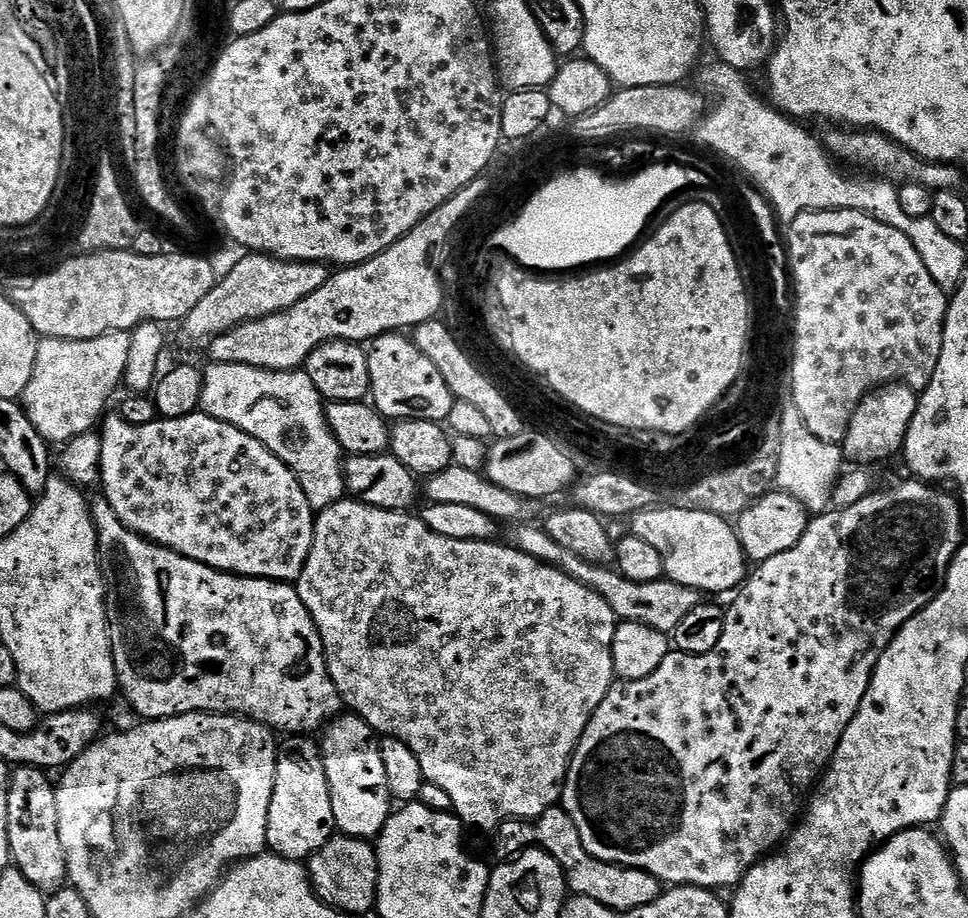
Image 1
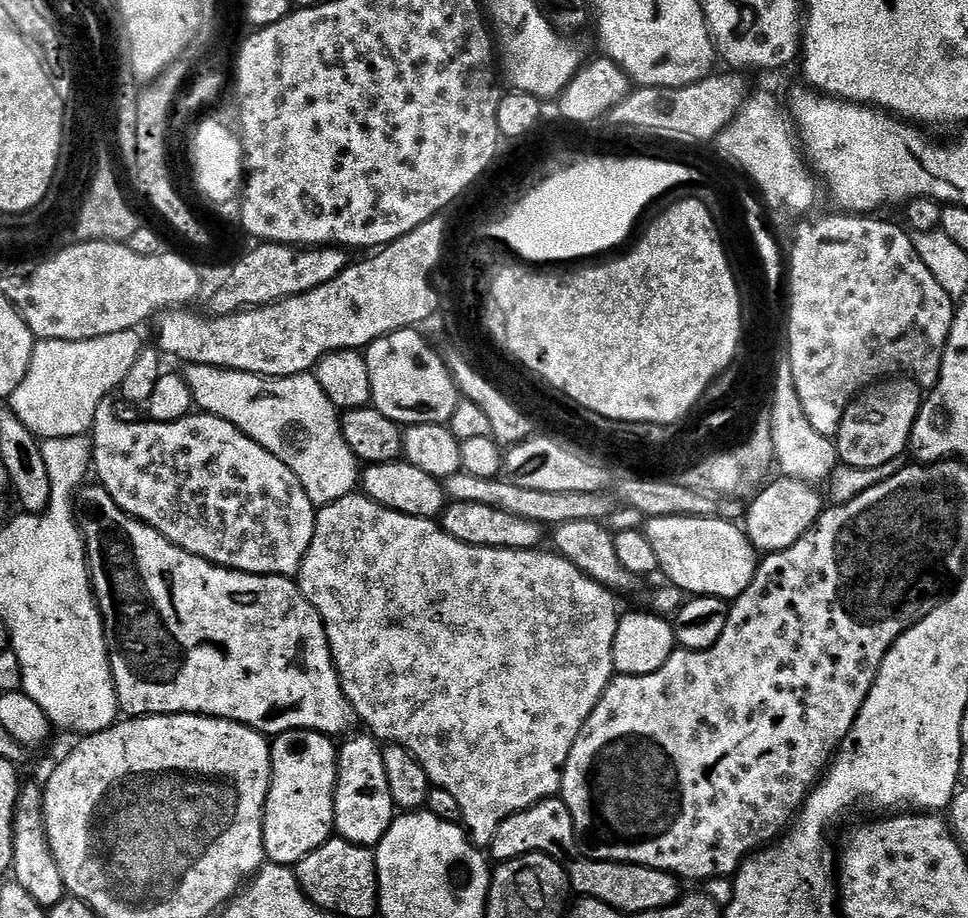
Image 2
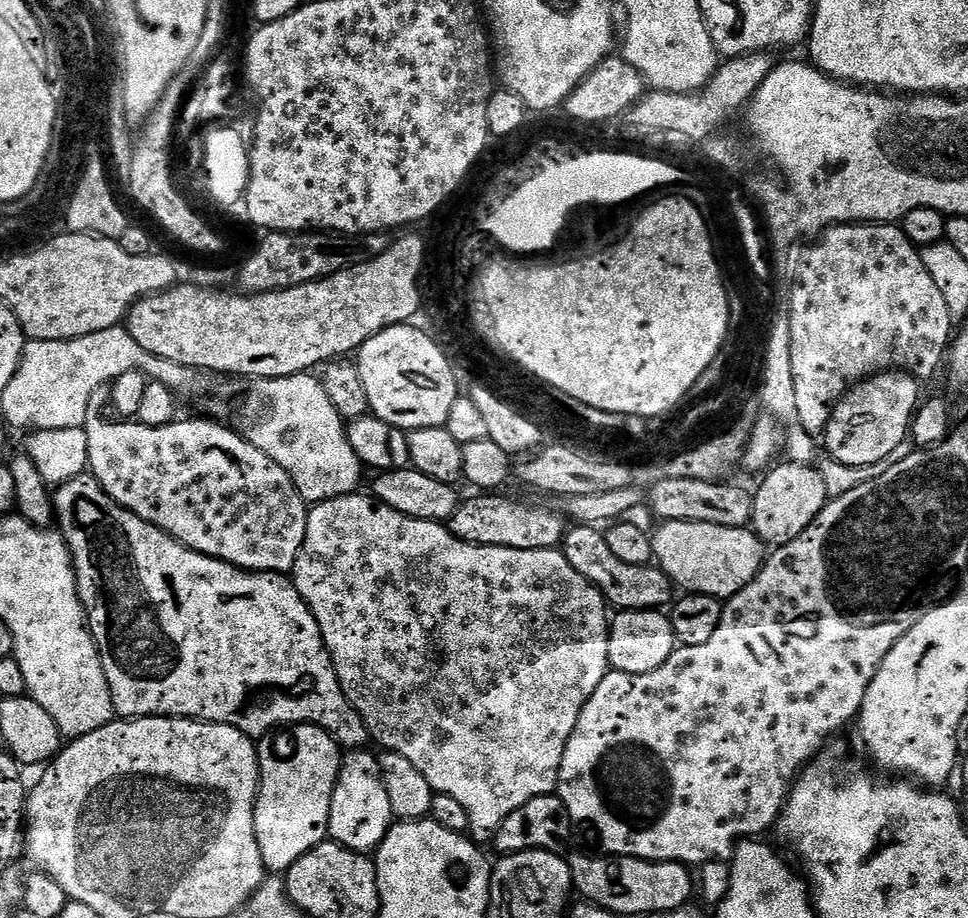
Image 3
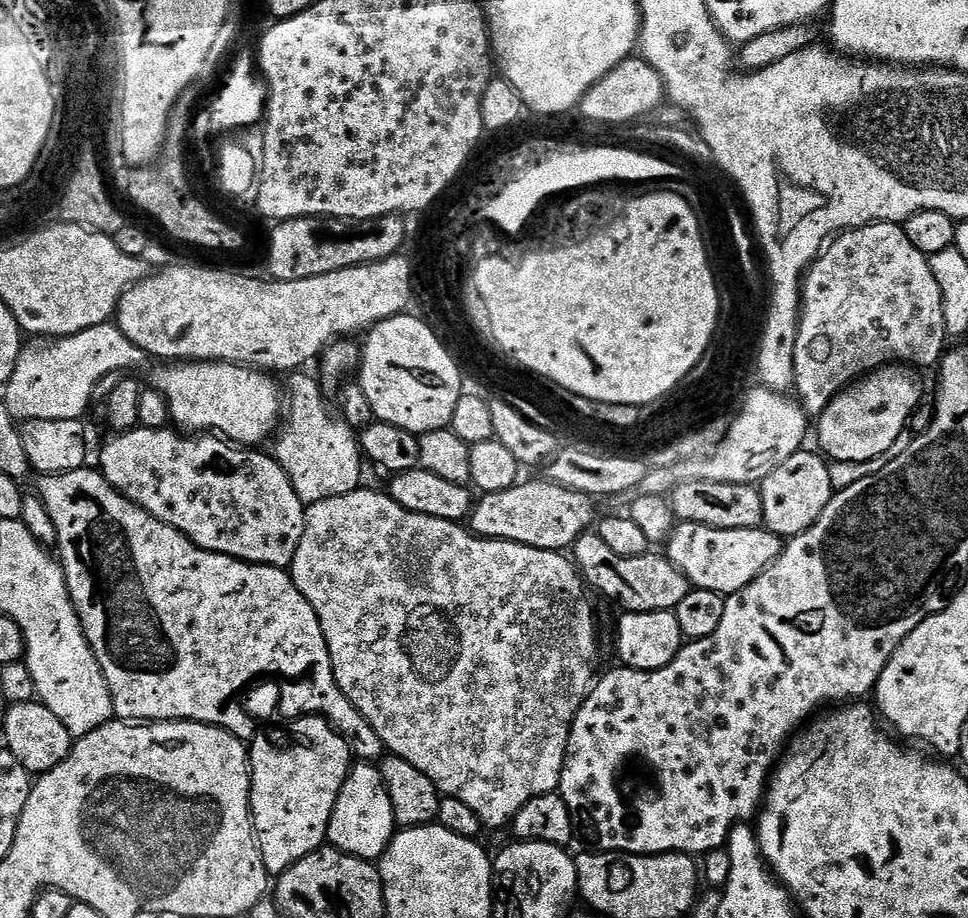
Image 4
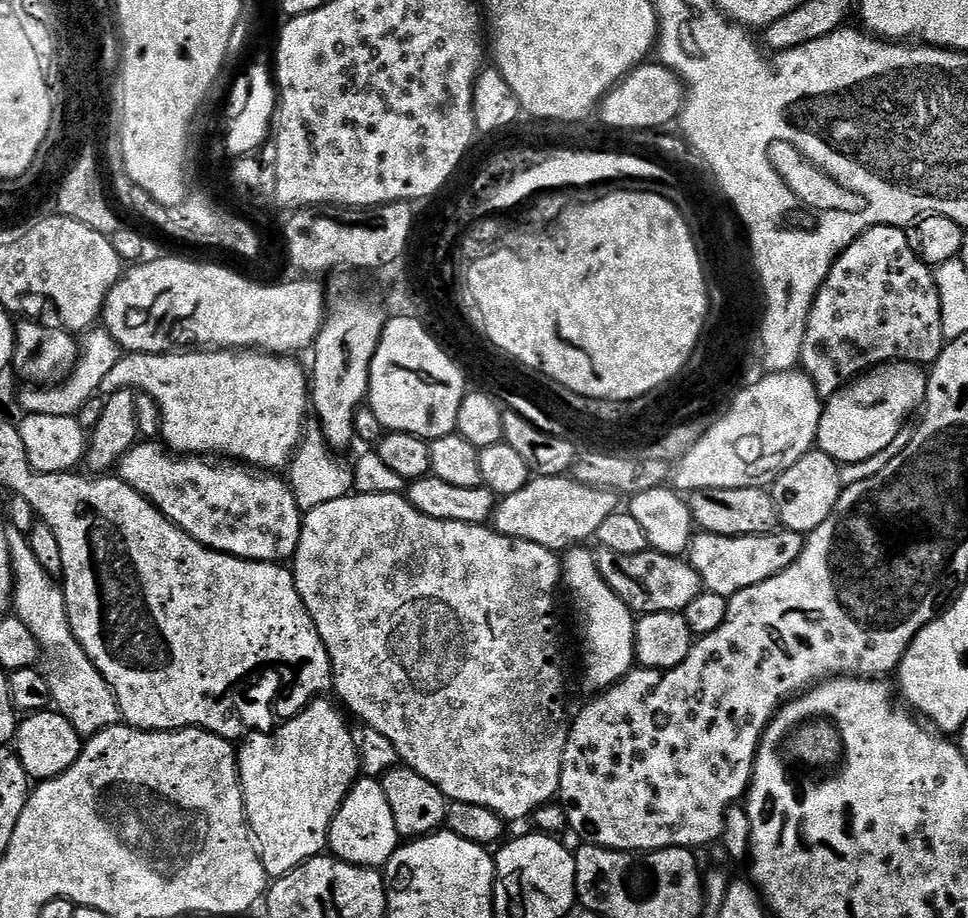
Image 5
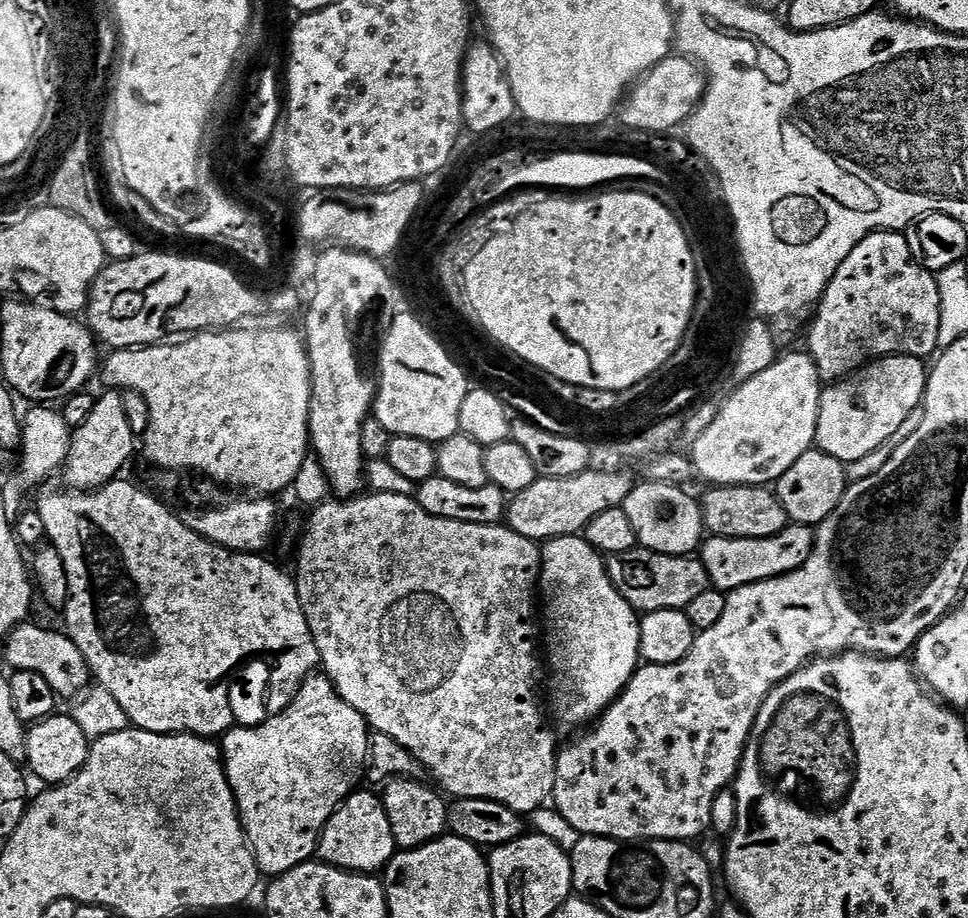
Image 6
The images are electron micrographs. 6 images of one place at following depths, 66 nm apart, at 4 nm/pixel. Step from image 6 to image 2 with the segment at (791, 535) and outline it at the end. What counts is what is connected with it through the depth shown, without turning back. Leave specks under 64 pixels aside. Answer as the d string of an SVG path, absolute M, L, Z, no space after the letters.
M671 516L651 518L642 530L646 538L650 538L650 546L658 557L659 571L668 575L667 583L689 597L716 596L720 600L731 602L741 596L754 578L758 567L758 553L739 523L719 520L716 516Z

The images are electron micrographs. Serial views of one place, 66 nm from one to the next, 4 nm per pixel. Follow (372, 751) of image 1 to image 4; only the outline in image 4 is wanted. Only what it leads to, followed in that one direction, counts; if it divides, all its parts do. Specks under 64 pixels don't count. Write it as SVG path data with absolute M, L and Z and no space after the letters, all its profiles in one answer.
M357 763L344 783L336 809L328 823L327 843L340 852L376 862L387 851L397 831L394 810L390 806L390 794L386 790L379 767Z

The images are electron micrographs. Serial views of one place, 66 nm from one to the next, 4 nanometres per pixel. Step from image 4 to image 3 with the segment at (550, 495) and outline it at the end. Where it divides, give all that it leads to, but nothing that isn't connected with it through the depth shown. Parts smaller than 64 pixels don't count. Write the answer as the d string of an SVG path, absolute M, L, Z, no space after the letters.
M480 494L477 500L457 503L450 527L462 542L482 546L506 546L514 550L560 548L566 535L566 520L559 511L523 504L520 500L503 500L500 494Z

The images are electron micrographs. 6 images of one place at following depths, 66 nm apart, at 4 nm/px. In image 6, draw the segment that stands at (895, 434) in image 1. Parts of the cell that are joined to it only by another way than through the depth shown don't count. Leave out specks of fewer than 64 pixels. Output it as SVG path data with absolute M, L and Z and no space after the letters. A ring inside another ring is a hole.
M897 356L894 363L888 358L874 360L855 373L854 378L825 387L816 431L819 451L851 462L885 447L888 439L911 418L912 411L923 405L929 374L924 364L919 356ZM892 364L896 364L896 368Z

